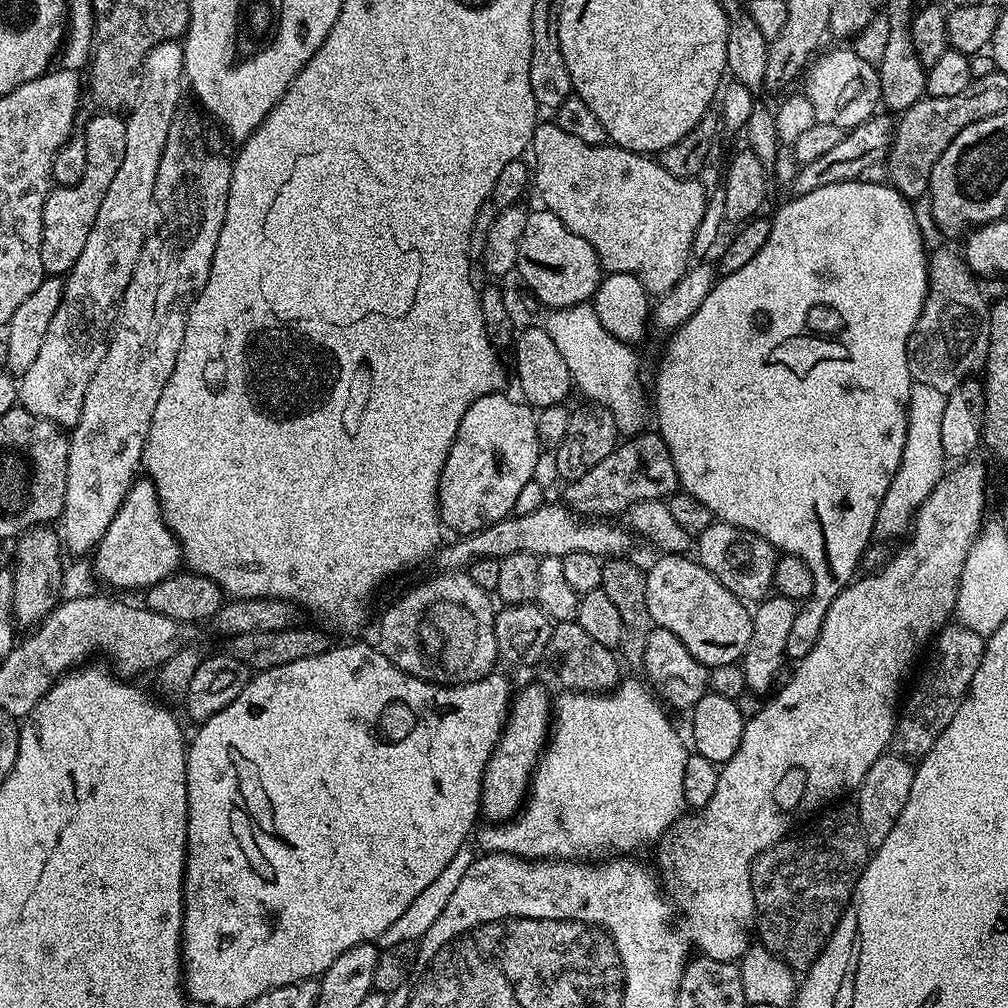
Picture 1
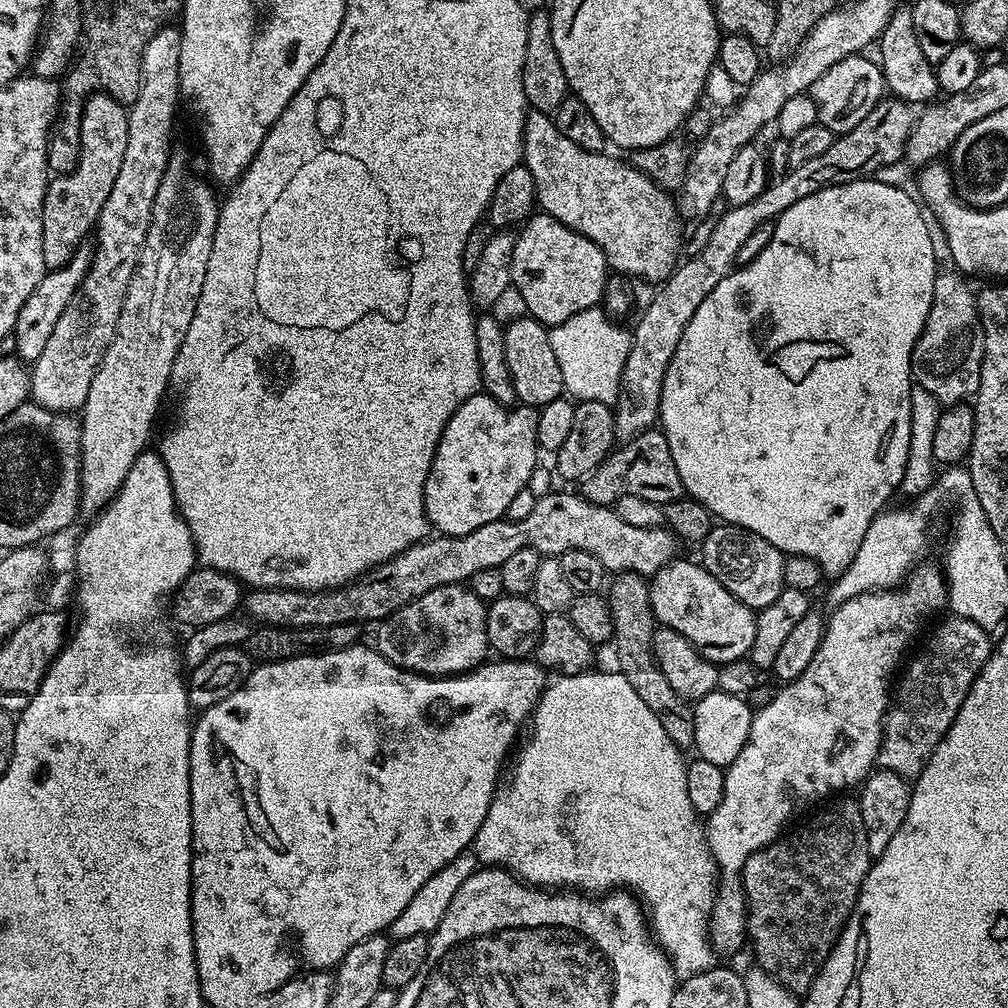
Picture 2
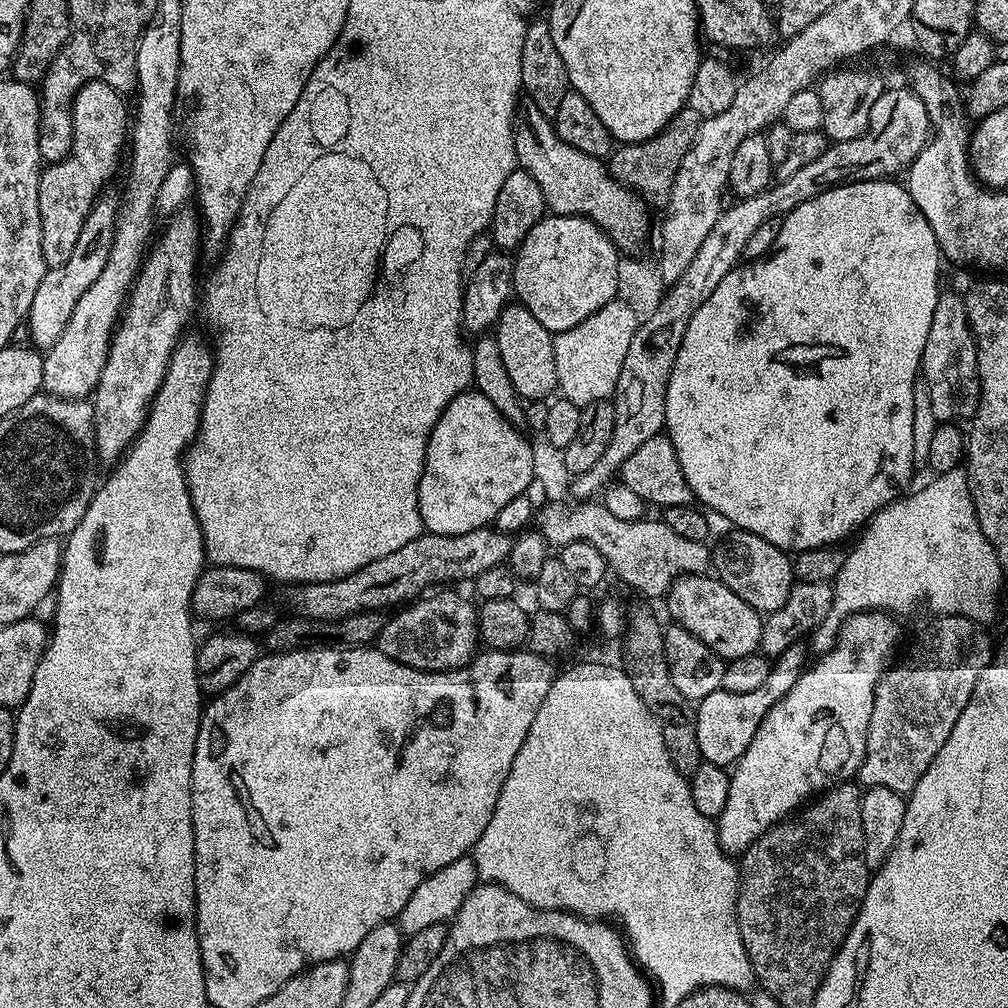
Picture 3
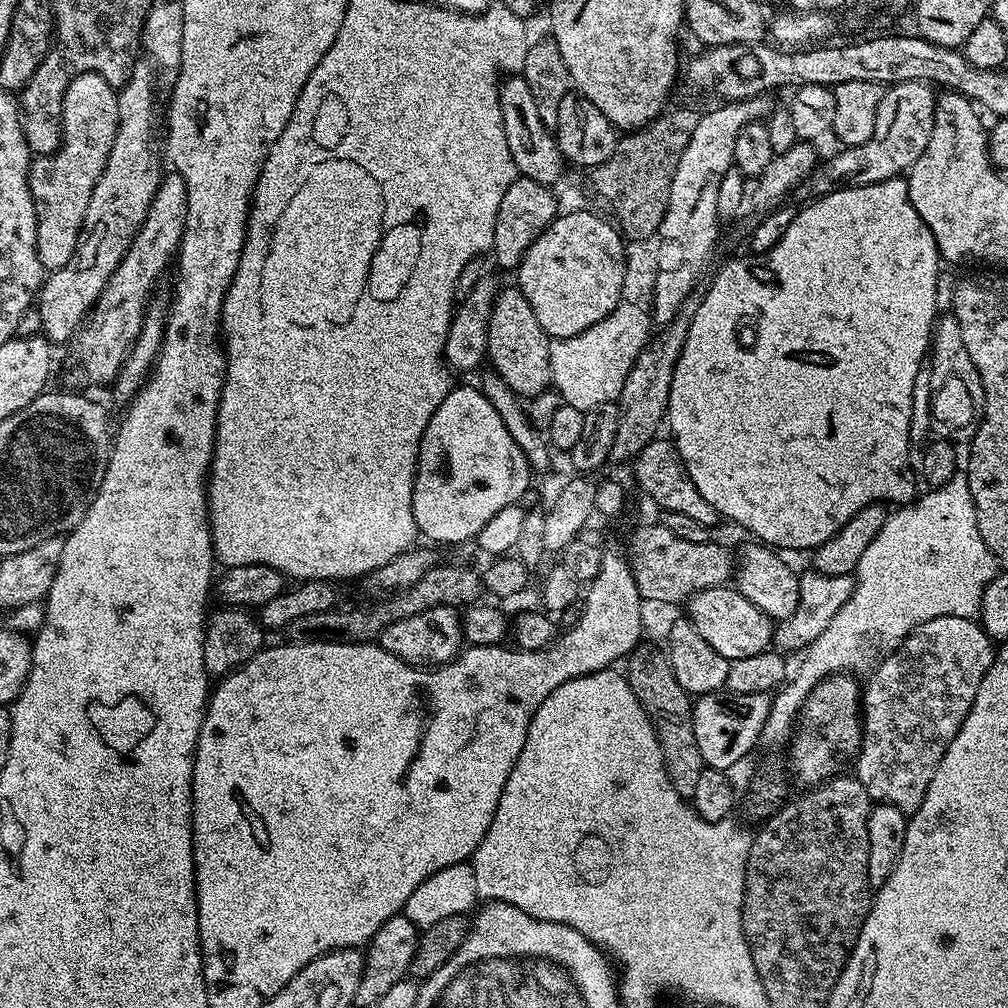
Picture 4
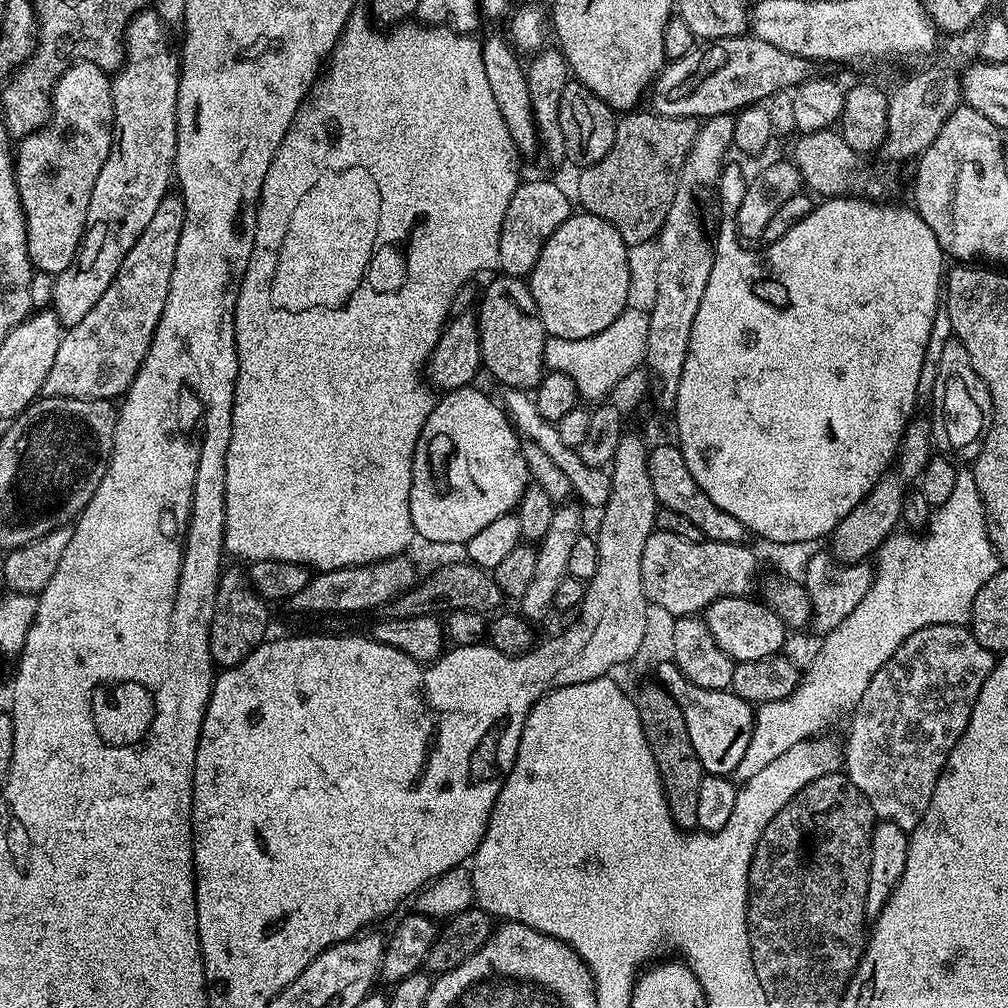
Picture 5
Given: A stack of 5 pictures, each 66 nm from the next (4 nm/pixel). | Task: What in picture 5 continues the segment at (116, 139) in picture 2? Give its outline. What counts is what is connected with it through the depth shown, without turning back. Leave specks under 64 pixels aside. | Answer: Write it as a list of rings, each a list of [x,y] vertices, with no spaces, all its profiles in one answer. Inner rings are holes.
[[[90,62],[70,65],[56,80],[52,91],[52,117],[37,132],[23,137],[14,148],[16,185],[26,222],[26,246],[37,273],[55,274],[66,270],[74,262],[88,224],[90,194],[94,194],[94,182],[98,182],[98,170],[112,149],[112,81],[109,73],[103,72]]]

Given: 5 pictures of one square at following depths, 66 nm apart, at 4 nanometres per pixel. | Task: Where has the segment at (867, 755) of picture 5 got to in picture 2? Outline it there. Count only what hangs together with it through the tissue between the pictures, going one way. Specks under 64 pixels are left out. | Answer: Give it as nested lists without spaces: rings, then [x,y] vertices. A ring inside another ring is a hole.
[[[949,615],[928,636],[924,649],[907,661],[904,677],[894,688],[894,699],[884,714],[884,733],[880,739],[880,752],[876,764],[883,771],[905,778],[922,774],[930,754],[944,740],[946,730],[954,722],[974,678],[982,670],[994,647],[989,629],[978,626],[961,616]]]

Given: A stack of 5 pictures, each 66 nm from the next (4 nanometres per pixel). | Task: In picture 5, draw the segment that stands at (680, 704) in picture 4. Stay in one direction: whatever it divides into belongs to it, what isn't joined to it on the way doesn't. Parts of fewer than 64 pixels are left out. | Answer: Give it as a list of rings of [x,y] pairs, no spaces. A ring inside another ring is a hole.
[[[651,683],[640,693],[635,693],[638,718],[642,722],[650,754],[654,754],[670,814],[680,828],[692,830],[696,828],[698,818],[698,786],[702,786],[702,778],[706,773],[694,750],[694,742],[690,742],[690,730],[686,730],[686,718],[678,702],[659,683]]]

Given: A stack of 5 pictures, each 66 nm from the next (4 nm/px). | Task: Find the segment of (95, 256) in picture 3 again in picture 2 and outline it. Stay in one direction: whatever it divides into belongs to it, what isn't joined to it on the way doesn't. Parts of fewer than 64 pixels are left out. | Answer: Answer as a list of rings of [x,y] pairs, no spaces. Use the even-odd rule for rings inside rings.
[[[82,246],[74,254],[74,258],[70,258],[70,262],[66,262],[66,266],[45,271],[42,282],[38,282],[38,286],[34,286],[34,294],[30,294],[30,298],[26,298],[22,310],[18,310],[18,322],[12,327],[11,339],[16,340],[17,353],[15,352],[15,355],[21,361],[34,362],[38,358],[38,354],[42,354],[42,350],[46,350],[46,342],[49,340],[50,334],[54,334],[54,326],[58,322],[58,318],[62,318],[62,310],[66,310],[70,298],[74,298],[78,286],[86,278],[88,268],[92,265],[92,254],[91,247]]]

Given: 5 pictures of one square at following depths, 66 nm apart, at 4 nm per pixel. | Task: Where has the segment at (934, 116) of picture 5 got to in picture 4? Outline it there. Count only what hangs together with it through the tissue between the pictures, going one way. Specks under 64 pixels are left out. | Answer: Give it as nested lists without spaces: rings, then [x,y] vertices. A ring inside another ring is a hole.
[[[911,80],[891,85],[885,91],[882,102],[878,102],[878,118],[874,118],[874,134],[870,134],[870,138],[866,142],[853,148],[841,147],[839,149],[841,152],[834,153],[825,164],[823,161],[811,176],[805,177],[798,189],[799,195],[808,196],[804,198],[819,198],[841,186],[880,184],[883,180],[894,180],[901,174],[907,173],[912,164],[918,162],[918,158],[930,142],[930,134],[934,130],[936,98],[937,93],[934,91],[933,85],[923,80]]]

